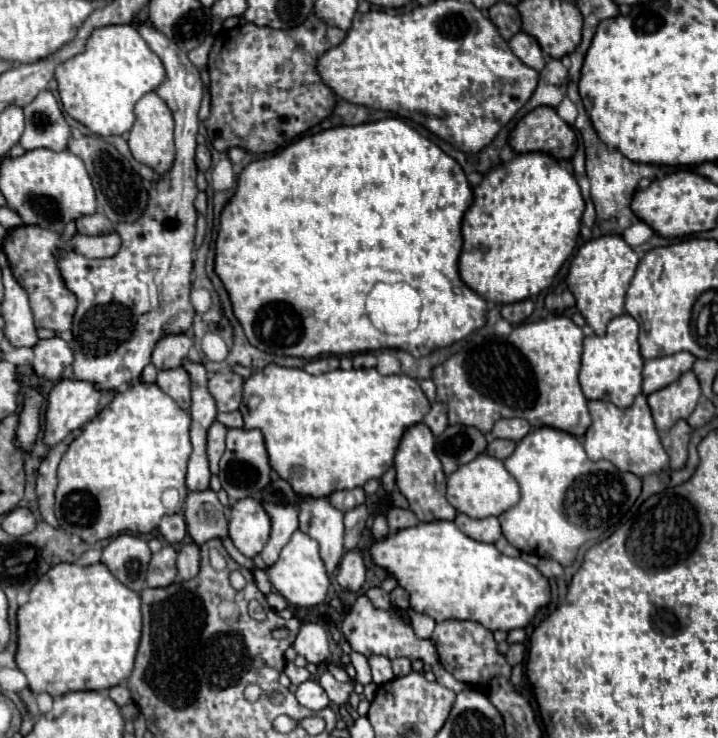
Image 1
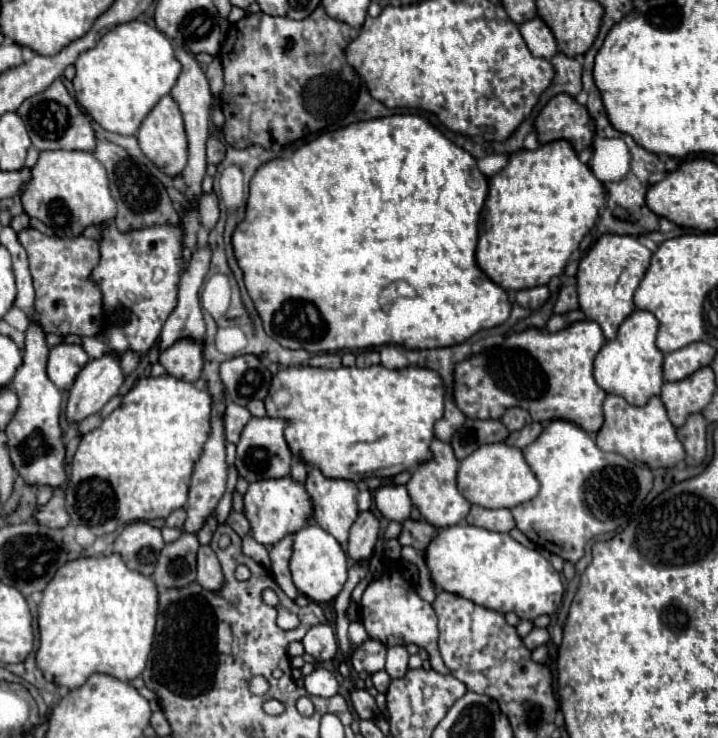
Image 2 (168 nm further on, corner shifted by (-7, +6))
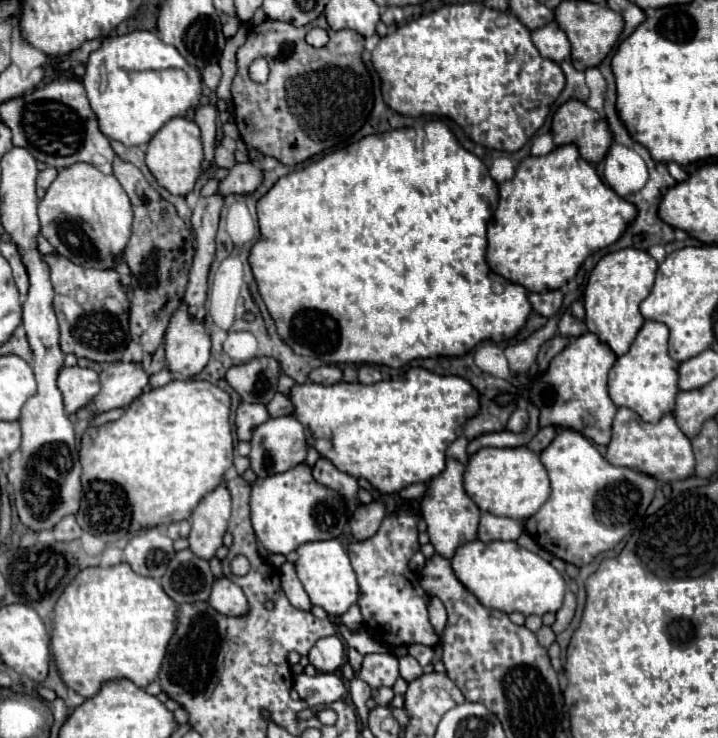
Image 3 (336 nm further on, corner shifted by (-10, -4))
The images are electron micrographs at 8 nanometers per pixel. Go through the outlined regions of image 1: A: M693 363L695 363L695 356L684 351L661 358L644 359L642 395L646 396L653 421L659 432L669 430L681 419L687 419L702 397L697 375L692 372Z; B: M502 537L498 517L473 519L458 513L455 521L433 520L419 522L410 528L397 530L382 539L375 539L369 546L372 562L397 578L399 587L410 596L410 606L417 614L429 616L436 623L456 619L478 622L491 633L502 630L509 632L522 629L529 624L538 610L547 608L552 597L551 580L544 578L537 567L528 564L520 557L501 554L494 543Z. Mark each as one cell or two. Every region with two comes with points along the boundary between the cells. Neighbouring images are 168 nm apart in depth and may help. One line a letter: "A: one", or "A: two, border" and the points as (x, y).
A: two, border (691, 369), (685, 371), (674, 381), (652, 391), (646, 396)
B: two, border (455, 521), (455, 524), (471, 538), (493, 544)

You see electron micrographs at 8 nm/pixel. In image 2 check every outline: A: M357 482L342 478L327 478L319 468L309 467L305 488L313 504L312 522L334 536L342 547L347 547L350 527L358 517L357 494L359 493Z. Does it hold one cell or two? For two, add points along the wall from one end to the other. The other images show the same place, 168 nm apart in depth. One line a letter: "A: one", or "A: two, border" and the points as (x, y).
A: one

